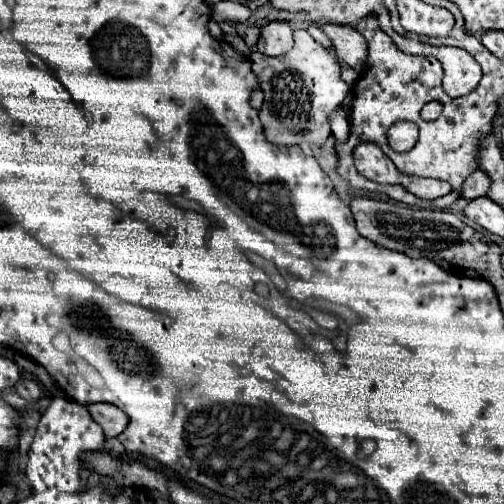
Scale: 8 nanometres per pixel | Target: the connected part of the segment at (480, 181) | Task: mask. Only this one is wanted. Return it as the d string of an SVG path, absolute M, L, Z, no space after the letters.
M474 171L466 183L462 185L462 197L466 199L476 199L476 197L482 197L486 195L490 189L490 175L486 175L486 171Z

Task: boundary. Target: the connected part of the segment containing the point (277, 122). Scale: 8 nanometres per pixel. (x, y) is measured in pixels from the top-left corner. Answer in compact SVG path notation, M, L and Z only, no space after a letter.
M306 31L294 33L294 47L286 55L270 57L260 51L250 53L252 71L258 75L264 91L264 103L260 107L260 121L266 133L266 139L274 145L322 145L326 137L330 135L328 115L342 105L346 93L350 87L340 79L340 65L334 53L324 49L320 43L316 43Z

